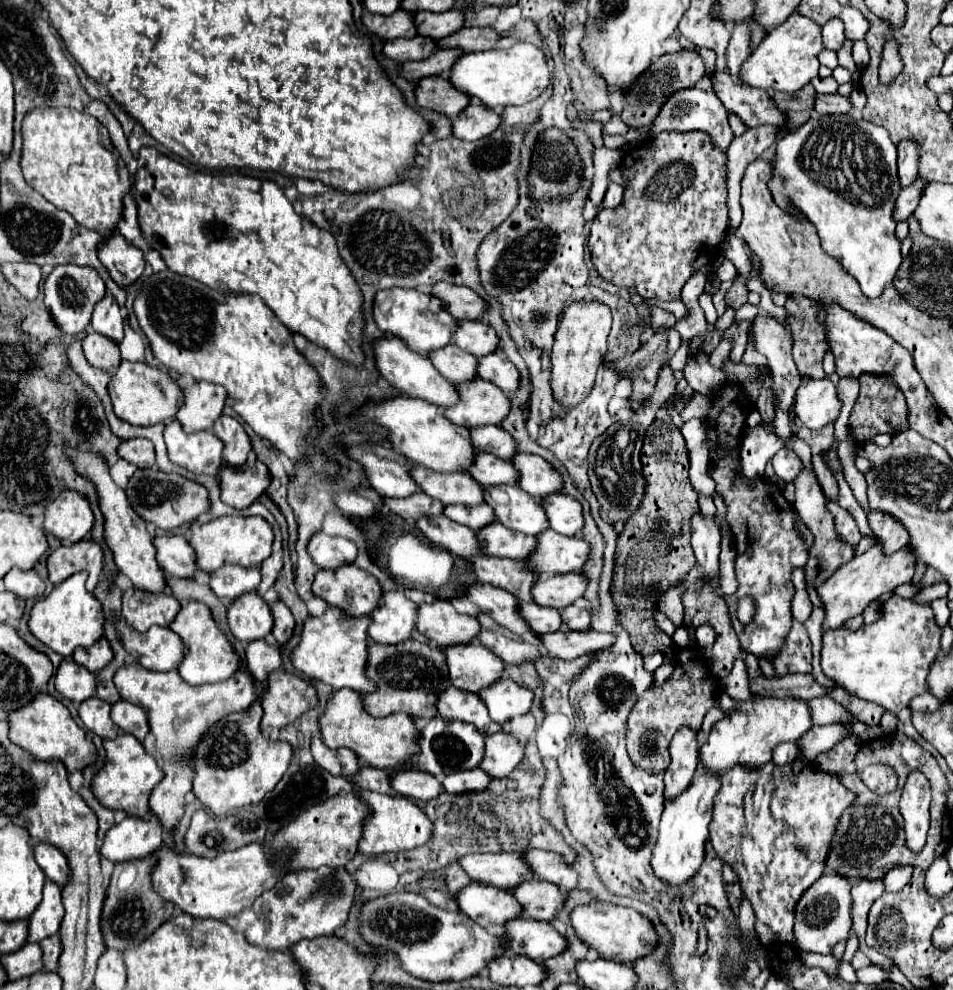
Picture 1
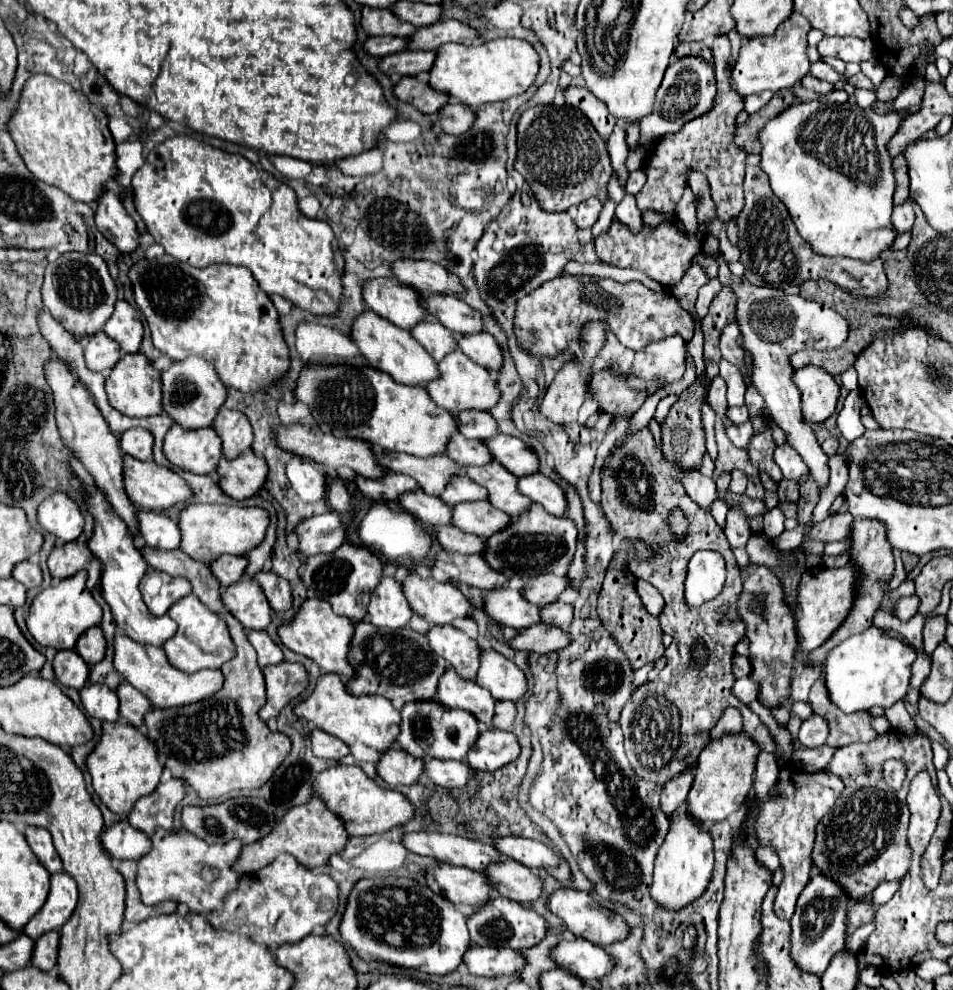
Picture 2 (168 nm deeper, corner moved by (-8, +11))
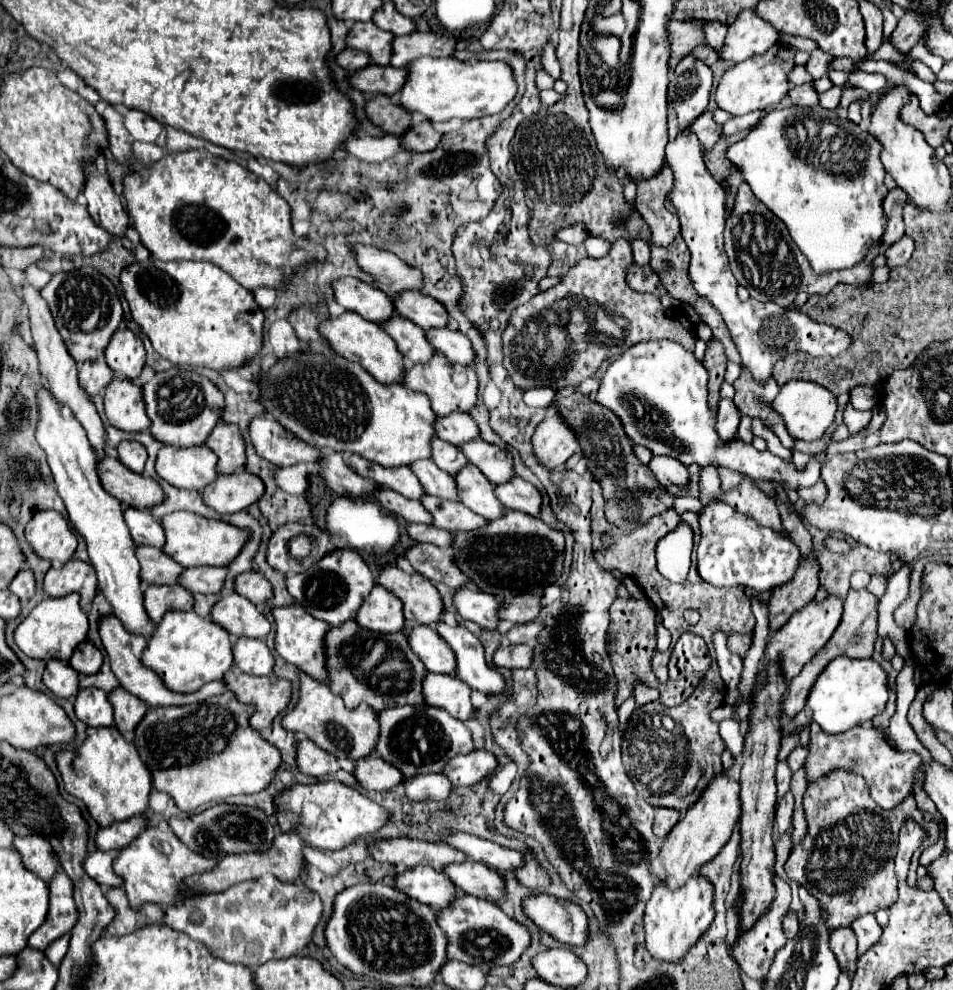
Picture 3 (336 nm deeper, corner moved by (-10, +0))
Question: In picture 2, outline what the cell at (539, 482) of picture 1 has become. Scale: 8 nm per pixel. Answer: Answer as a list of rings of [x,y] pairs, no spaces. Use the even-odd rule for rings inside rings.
[[[498,433],[492,439],[488,439],[486,445],[494,455],[494,459],[500,461],[516,477],[524,477],[540,471],[538,455],[530,447],[526,447],[524,441],[518,437]]]

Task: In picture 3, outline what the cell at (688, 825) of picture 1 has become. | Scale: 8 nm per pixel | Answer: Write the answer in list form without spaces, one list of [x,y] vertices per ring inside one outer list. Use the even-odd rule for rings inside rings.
[[[692,878],[678,890],[668,890],[664,884],[658,884],[644,914],[646,948],[656,960],[678,964],[682,962],[682,956],[686,956],[688,948],[692,948],[694,942],[700,940],[700,936],[708,930],[712,920],[712,886],[708,880]]]

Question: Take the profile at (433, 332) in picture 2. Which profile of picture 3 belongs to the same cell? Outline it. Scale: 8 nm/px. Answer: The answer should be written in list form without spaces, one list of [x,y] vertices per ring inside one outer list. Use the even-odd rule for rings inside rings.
[[[396,314],[394,318],[382,322],[382,328],[392,336],[402,356],[408,358],[410,362],[418,364],[418,362],[428,362],[432,358],[434,348],[426,340],[424,330],[418,328],[412,320],[406,320]]]

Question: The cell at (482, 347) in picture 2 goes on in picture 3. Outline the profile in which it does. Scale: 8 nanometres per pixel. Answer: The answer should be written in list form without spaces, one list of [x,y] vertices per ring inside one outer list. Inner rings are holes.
[[[446,326],[446,328],[426,330],[426,340],[430,340],[432,348],[442,352],[454,364],[468,366],[474,360],[474,350],[472,350],[470,340],[454,328]]]

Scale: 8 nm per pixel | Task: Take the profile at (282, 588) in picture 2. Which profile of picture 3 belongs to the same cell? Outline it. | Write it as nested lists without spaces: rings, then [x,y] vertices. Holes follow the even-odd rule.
[[[254,570],[238,574],[234,582],[234,590],[236,594],[248,598],[252,604],[262,604],[272,596],[270,582],[260,572],[254,572]]]

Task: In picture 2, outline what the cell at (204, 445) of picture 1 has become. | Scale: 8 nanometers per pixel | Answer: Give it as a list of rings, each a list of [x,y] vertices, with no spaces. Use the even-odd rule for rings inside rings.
[[[172,423],[164,439],[164,455],[174,465],[200,475],[212,475],[222,457],[220,435],[212,427],[184,429]]]

